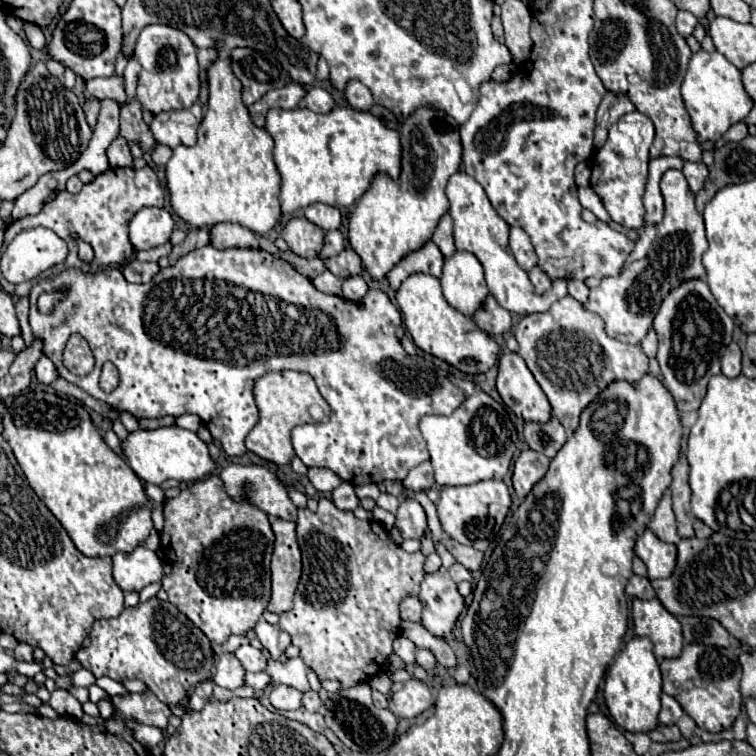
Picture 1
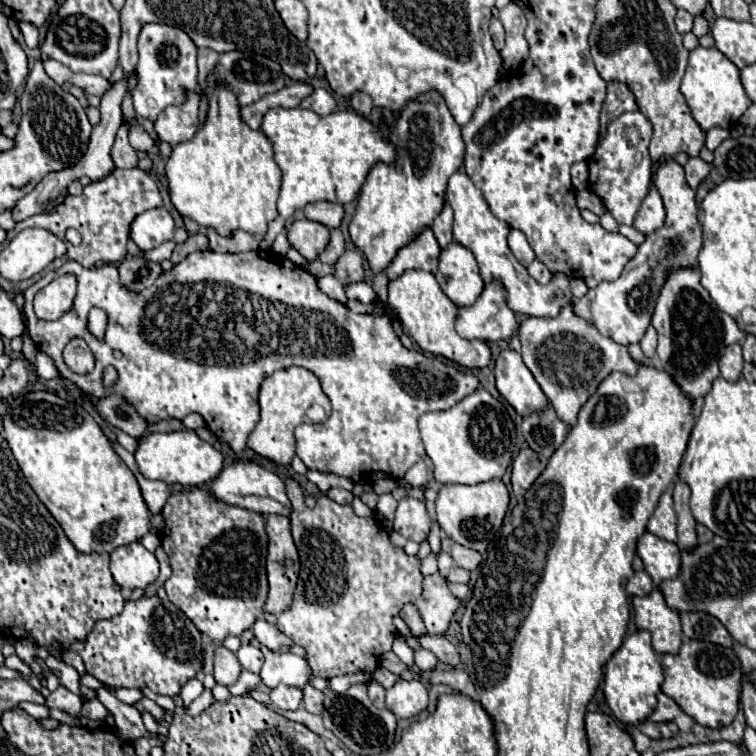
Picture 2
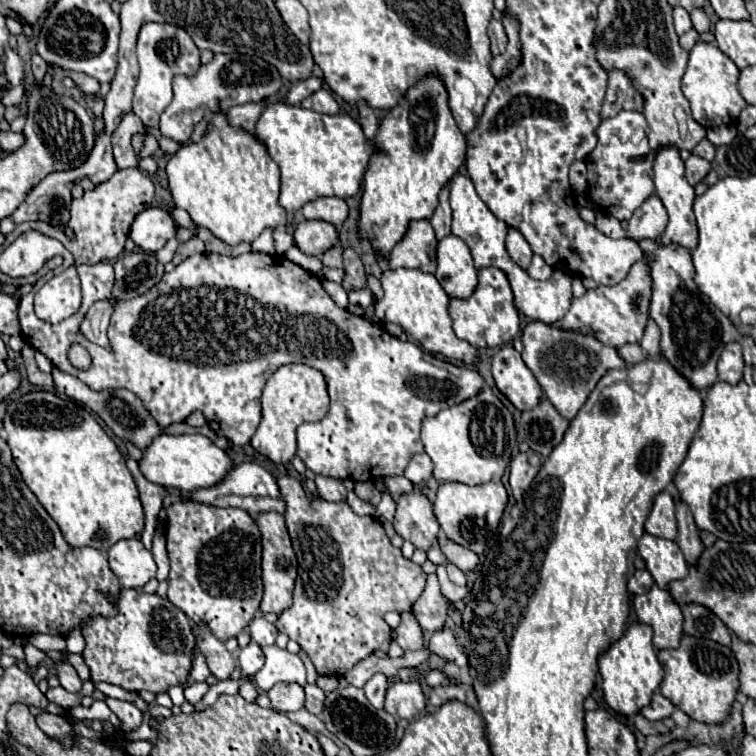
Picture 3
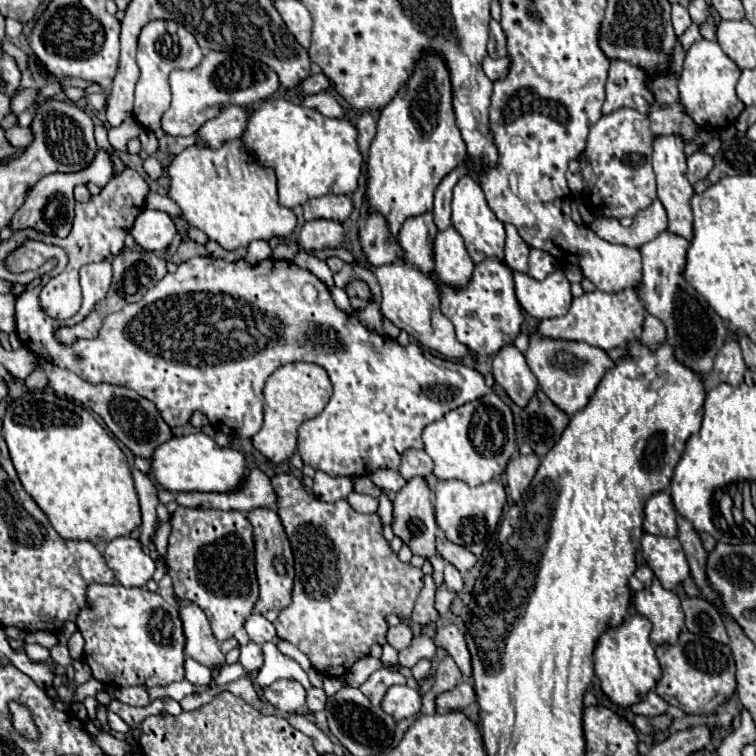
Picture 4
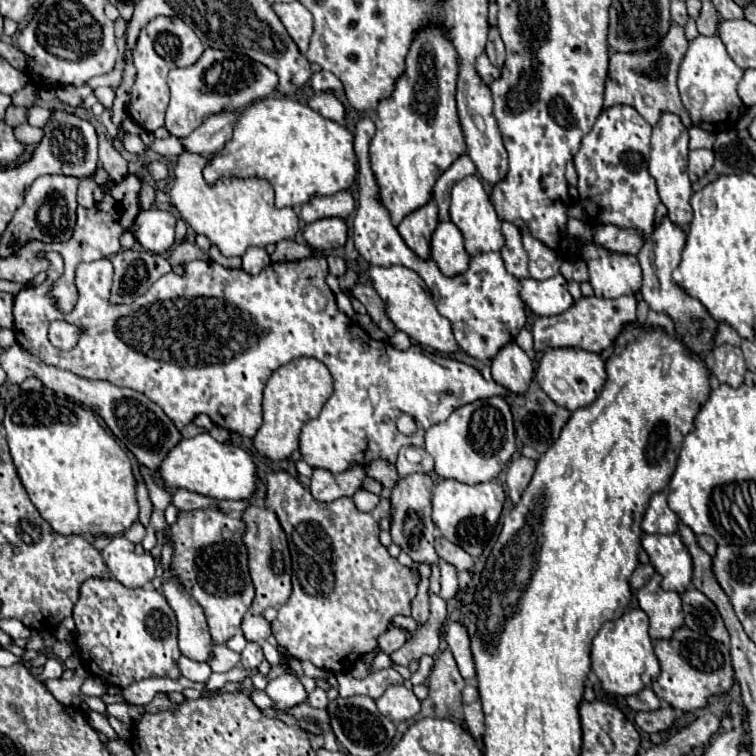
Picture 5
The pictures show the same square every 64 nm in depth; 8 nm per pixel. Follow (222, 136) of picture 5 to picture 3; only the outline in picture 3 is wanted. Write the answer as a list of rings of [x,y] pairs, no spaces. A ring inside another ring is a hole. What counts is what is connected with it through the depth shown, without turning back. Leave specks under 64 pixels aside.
[[[254,102],[254,104],[242,104],[242,106],[232,106],[228,110],[228,122],[232,126],[244,128],[248,132],[256,130],[256,118],[264,112],[264,102]]]

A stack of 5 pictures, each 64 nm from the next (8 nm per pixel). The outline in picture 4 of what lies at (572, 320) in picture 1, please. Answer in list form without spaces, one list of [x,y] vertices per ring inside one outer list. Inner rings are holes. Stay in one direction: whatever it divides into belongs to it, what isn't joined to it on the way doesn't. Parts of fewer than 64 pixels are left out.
[[[536,332],[530,334],[530,346],[524,356],[530,370],[538,378],[542,392],[558,406],[558,410],[562,410],[568,416],[576,414],[576,410],[582,410],[588,404],[604,372],[616,366],[616,362],[608,356],[608,352],[600,350],[598,346],[588,346],[588,342],[540,338],[540,334]]]

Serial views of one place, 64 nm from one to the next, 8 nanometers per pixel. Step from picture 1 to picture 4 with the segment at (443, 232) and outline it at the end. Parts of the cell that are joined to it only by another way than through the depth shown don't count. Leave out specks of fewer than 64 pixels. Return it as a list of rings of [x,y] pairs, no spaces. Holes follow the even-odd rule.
[[[458,166],[456,170],[452,170],[438,186],[436,194],[434,194],[434,224],[438,226],[438,230],[446,230],[450,226],[450,200],[452,200],[452,188],[454,184],[468,172],[466,166]]]

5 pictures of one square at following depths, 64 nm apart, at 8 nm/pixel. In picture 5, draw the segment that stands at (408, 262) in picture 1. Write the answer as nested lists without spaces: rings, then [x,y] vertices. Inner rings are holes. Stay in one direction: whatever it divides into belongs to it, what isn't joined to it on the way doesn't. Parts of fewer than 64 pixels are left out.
[[[430,200],[420,210],[408,214],[402,224],[398,226],[398,232],[406,246],[422,260],[430,258],[430,240],[438,226],[438,210],[436,202]]]

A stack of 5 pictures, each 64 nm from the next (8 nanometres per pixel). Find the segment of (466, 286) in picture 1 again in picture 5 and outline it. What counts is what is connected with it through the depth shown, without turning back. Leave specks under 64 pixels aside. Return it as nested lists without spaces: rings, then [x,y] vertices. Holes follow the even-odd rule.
[[[438,222],[432,236],[432,260],[446,276],[464,274],[464,270],[468,270],[470,256],[464,250],[460,230],[452,222]]]

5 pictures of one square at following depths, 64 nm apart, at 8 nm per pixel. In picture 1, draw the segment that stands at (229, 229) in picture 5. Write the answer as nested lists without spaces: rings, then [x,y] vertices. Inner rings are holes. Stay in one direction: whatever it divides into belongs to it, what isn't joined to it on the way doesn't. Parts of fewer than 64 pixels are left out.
[[[218,56],[206,70],[208,76],[208,108],[204,120],[198,128],[198,142],[192,148],[178,146],[174,148],[172,158],[166,164],[166,180],[170,190],[172,210],[190,226],[204,228],[218,222],[236,222],[250,228],[256,234],[268,234],[278,218],[282,216],[278,192],[280,192],[280,174],[272,160],[272,136],[258,126],[252,126],[252,116],[242,102],[242,84],[232,72],[230,56]]]

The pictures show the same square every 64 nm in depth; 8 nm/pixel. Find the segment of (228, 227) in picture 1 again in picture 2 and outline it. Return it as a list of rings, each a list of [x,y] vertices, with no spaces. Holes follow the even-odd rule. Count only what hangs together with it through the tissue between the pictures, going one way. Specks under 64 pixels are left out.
[[[184,218],[184,222],[186,222],[186,230],[190,234],[194,234],[194,232],[206,234],[210,238],[210,250],[214,250],[214,252],[248,252],[248,250],[258,248],[258,240],[244,230],[236,230],[232,236],[220,236],[220,234],[216,234],[216,230],[202,228],[188,218]]]

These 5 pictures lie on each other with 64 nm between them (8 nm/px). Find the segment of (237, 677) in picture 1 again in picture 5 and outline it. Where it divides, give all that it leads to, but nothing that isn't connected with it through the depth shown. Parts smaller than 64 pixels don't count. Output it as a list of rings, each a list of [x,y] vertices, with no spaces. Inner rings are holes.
[[[172,578],[162,586],[168,604],[174,608],[178,618],[178,644],[180,652],[196,662],[208,662],[212,658],[212,636],[208,634],[208,624],[202,606],[176,584]]]

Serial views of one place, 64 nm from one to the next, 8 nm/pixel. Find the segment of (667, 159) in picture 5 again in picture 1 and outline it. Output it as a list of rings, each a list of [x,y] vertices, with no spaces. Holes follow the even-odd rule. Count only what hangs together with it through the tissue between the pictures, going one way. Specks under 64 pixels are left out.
[[[668,170],[660,182],[666,214],[654,230],[648,230],[638,238],[636,246],[642,252],[640,258],[628,258],[622,272],[614,278],[604,278],[600,286],[590,290],[590,298],[584,304],[590,312],[596,312],[604,324],[606,332],[630,344],[640,344],[640,340],[652,328],[652,320],[660,308],[660,302],[668,296],[668,290],[688,282],[692,278],[704,278],[704,266],[700,262],[704,250],[708,250],[708,240],[704,234],[704,218],[694,208],[694,194],[680,170]]]

